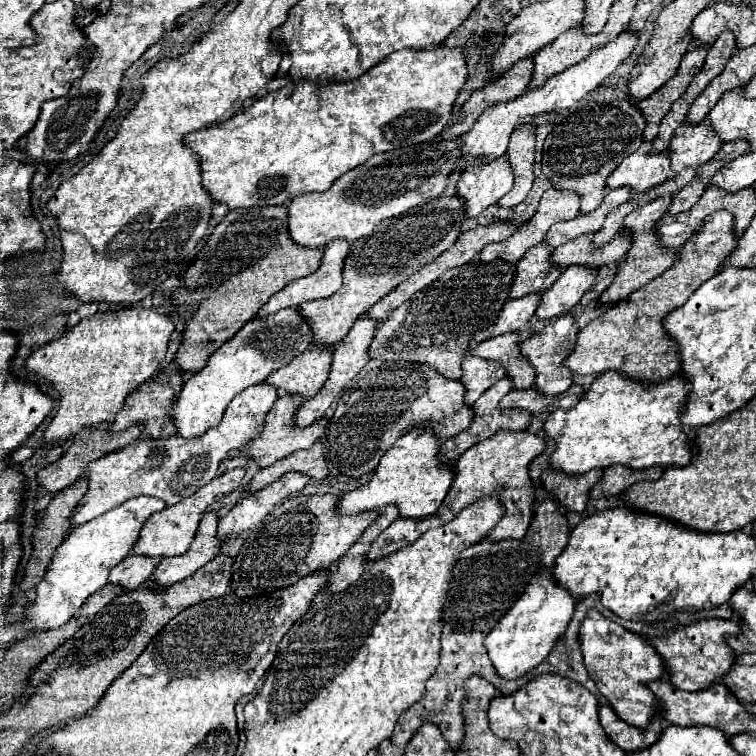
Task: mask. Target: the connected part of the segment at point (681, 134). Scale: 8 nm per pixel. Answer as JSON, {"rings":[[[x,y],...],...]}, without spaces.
{"rings":[[[705,123],[697,127],[681,125],[667,147],[667,157],[671,161],[671,175],[677,175],[687,167],[699,169],[703,163],[713,159],[719,147],[721,143],[717,143],[717,135],[705,131]]]}

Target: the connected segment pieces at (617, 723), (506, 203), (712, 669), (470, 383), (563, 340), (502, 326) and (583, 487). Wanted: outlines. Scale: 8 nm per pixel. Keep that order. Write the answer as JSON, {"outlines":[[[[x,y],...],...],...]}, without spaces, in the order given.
{"outlines":[[[[607,703],[603,707],[599,707],[599,721],[601,721],[601,727],[605,729],[607,737],[627,753],[651,747],[659,739],[662,730],[660,720],[650,724],[649,727],[653,726],[654,729],[649,729],[649,731],[641,731],[637,727],[631,727],[625,721],[621,721],[617,717],[617,713],[613,711],[613,707]]],[[[523,125],[517,131],[513,131],[505,157],[511,163],[511,169],[515,175],[515,185],[505,197],[501,197],[501,201],[497,205],[499,207],[515,207],[527,197],[527,193],[533,185],[533,179],[535,179],[533,177],[535,131],[531,125]]],[[[709,619],[689,627],[677,627],[665,639],[649,639],[657,653],[665,659],[669,667],[669,679],[675,687],[683,691],[705,691],[711,685],[719,683],[729,669],[733,667],[737,655],[727,643],[727,635],[741,635],[741,627],[735,621],[727,619]]],[[[465,357],[461,367],[463,367],[463,377],[459,381],[465,385],[467,405],[473,405],[475,399],[481,397],[485,389],[489,389],[493,383],[505,377],[505,371],[501,371],[497,363],[485,363],[485,359],[477,357]]],[[[571,313],[562,315],[549,325],[545,325],[539,333],[527,337],[525,341],[519,343],[519,357],[529,363],[535,369],[535,391],[543,397],[557,397],[561,393],[565,393],[571,387],[573,381],[573,373],[565,371],[561,367],[563,359],[573,351],[577,341],[577,323],[573,319]]],[[[529,295],[529,297],[521,297],[521,299],[511,299],[505,303],[505,307],[501,309],[499,317],[493,323],[491,335],[505,335],[505,333],[513,333],[519,331],[535,313],[537,303],[539,303],[541,295]]],[[[545,469],[541,473],[541,485],[545,491],[553,493],[561,507],[569,511],[581,513],[589,499],[589,489],[597,483],[597,477],[601,477],[603,471],[589,471],[585,475],[577,475],[577,479],[561,475],[561,471],[549,471]]]]}

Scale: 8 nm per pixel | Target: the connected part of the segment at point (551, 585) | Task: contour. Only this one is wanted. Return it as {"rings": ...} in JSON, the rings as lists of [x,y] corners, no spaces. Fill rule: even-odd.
{"rings":[[[541,569],[537,575],[533,575],[529,591],[521,595],[521,599],[499,619],[497,627],[493,627],[493,631],[485,637],[485,649],[497,675],[507,681],[513,681],[543,663],[553,645],[565,633],[573,611],[575,599],[553,581],[549,571]]]}

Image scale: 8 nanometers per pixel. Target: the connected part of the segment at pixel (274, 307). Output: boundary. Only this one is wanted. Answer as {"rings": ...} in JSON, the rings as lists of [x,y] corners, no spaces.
{"rings":[[[343,239],[331,241],[323,247],[323,257],[315,273],[295,279],[287,283],[279,293],[275,293],[255,315],[257,319],[263,319],[267,315],[273,315],[287,307],[297,307],[303,301],[313,299],[327,299],[341,287],[341,267],[345,261],[345,255],[349,251],[349,243]]]}

